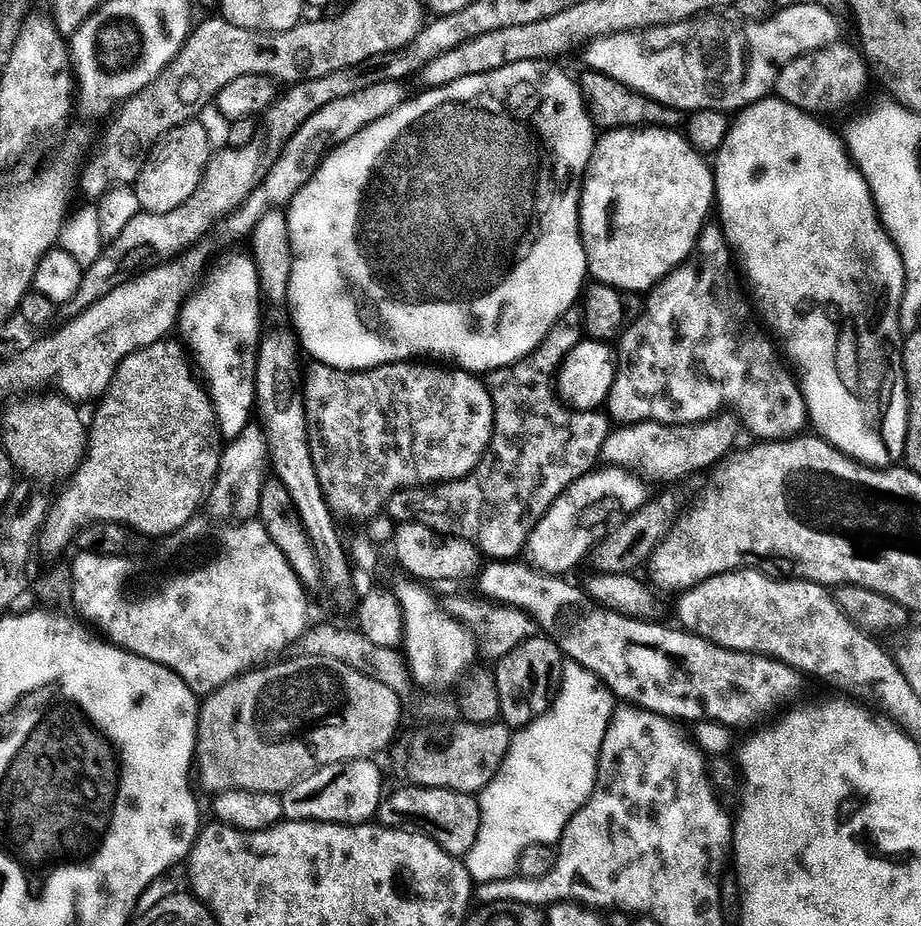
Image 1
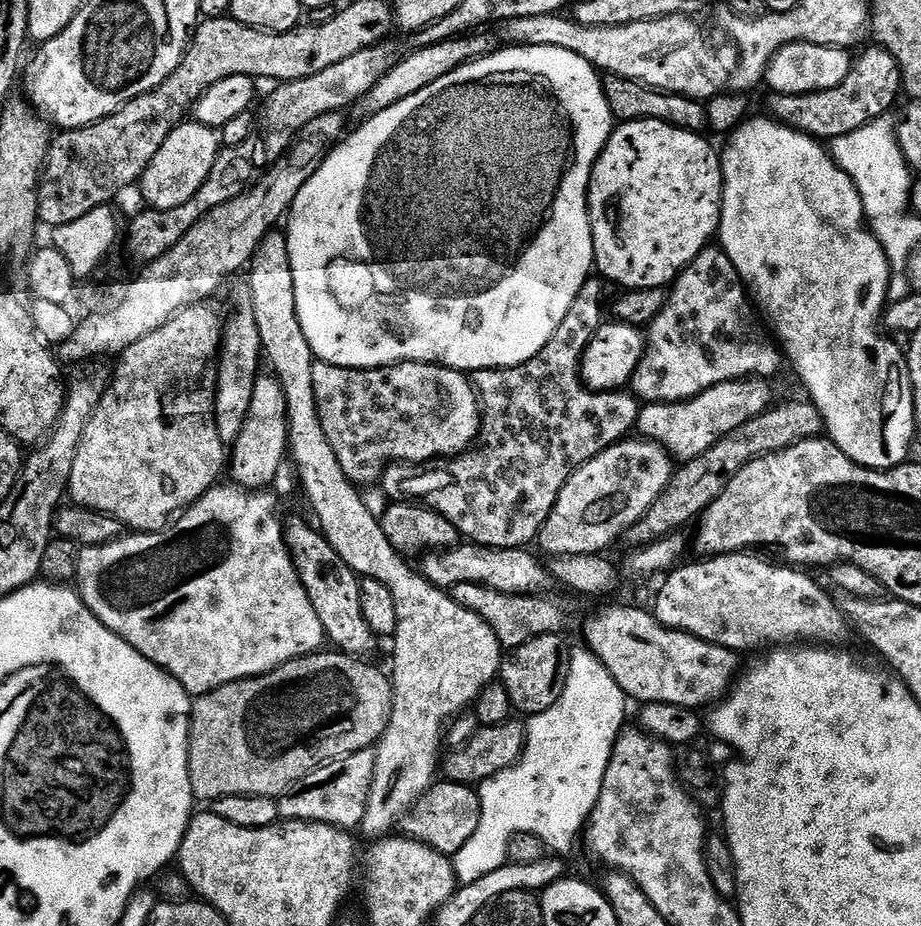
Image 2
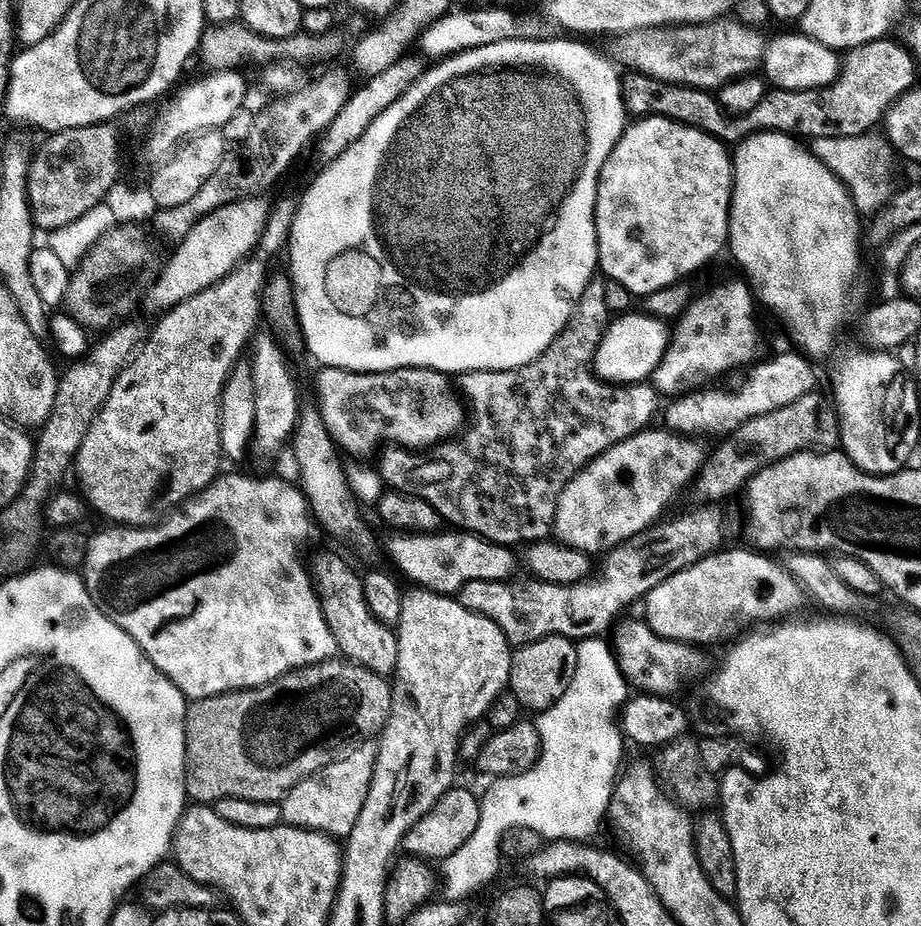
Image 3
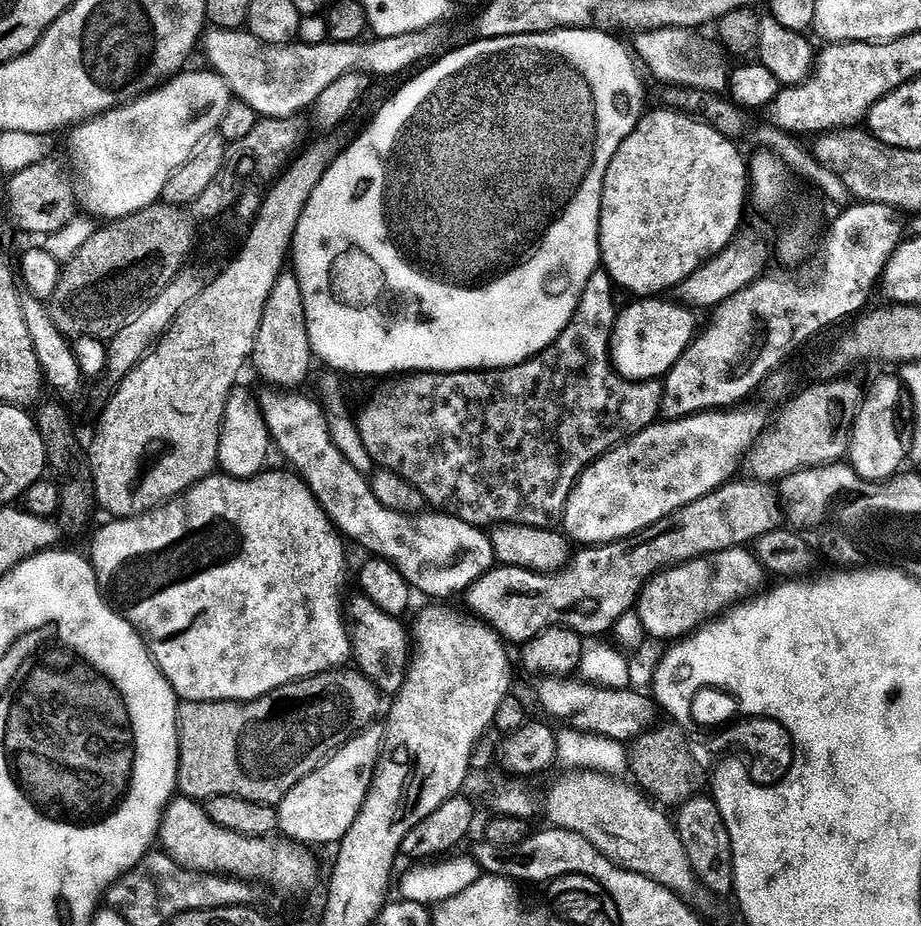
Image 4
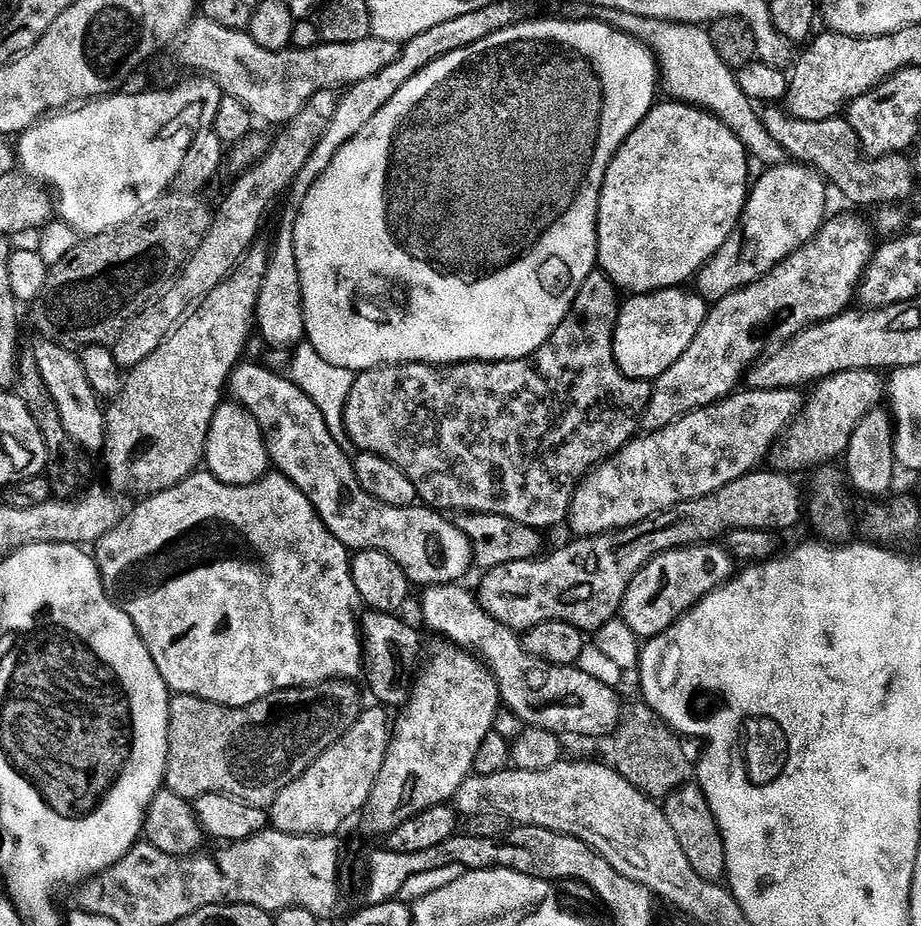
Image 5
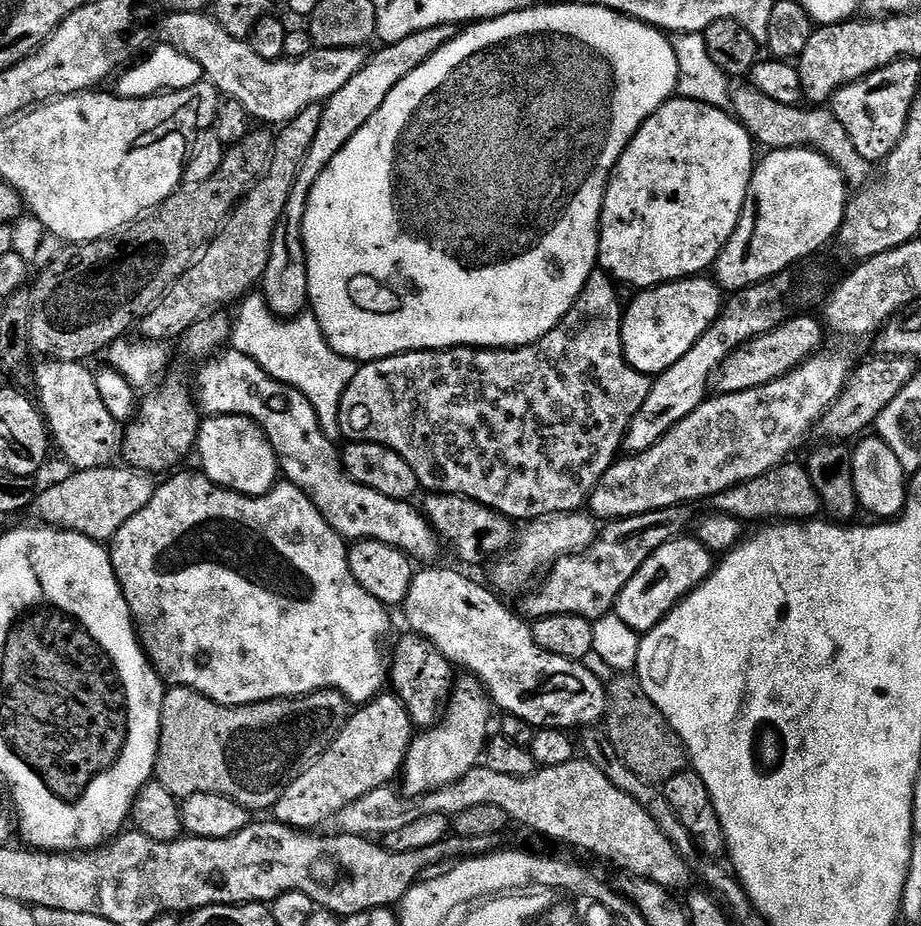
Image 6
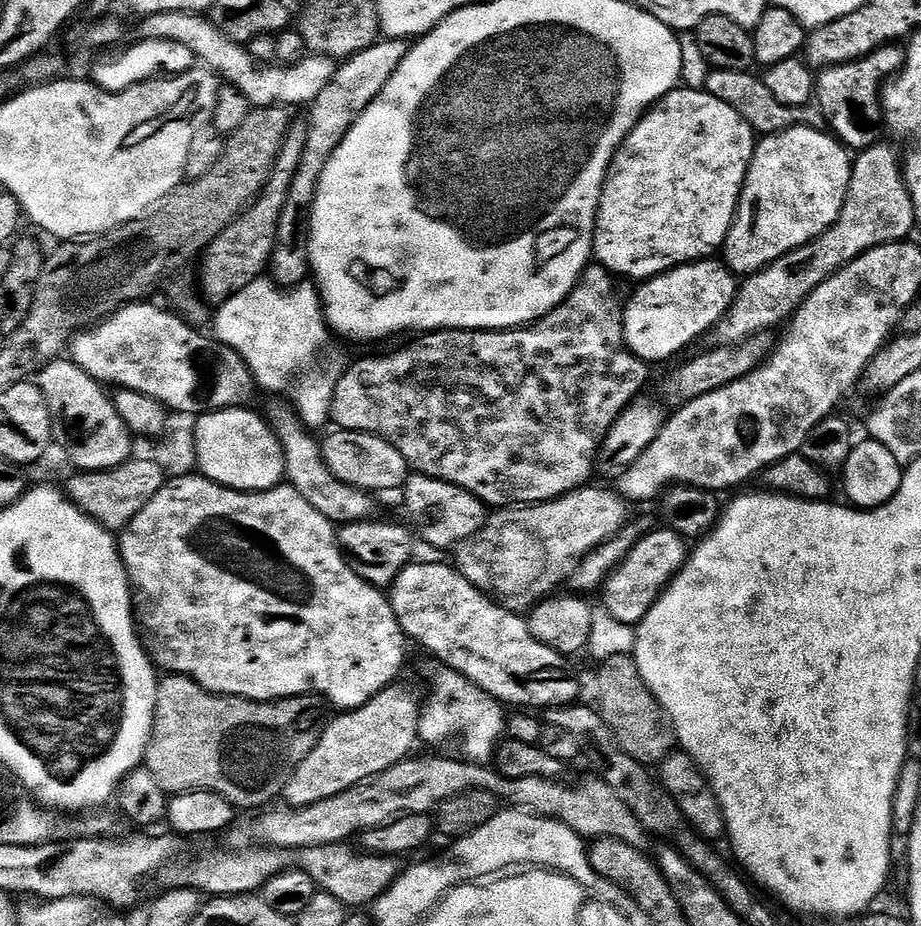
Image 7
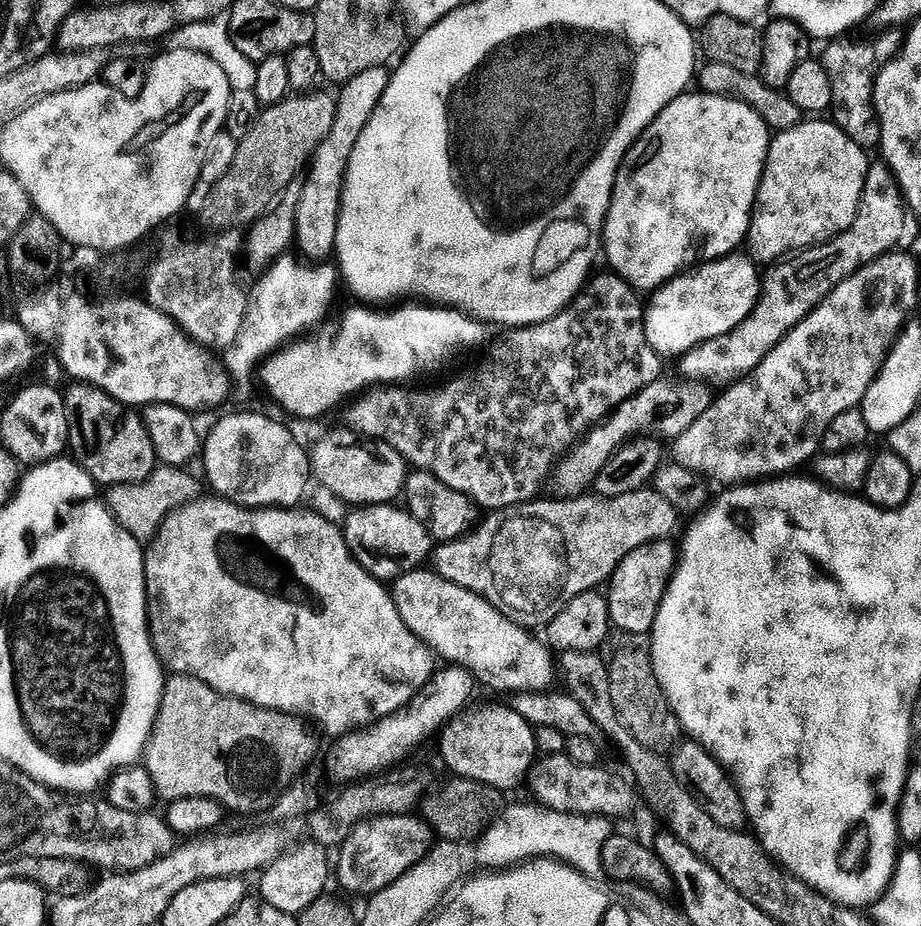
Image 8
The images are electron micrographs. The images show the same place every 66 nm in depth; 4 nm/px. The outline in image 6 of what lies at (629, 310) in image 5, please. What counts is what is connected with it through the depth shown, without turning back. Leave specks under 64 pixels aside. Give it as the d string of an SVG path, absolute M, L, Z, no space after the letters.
M704 274L689 276L687 280L671 280L669 284L637 291L633 296L636 297L632 305L629 308L627 305L622 312L620 341L631 368L653 378L685 356L722 311L722 289Z

